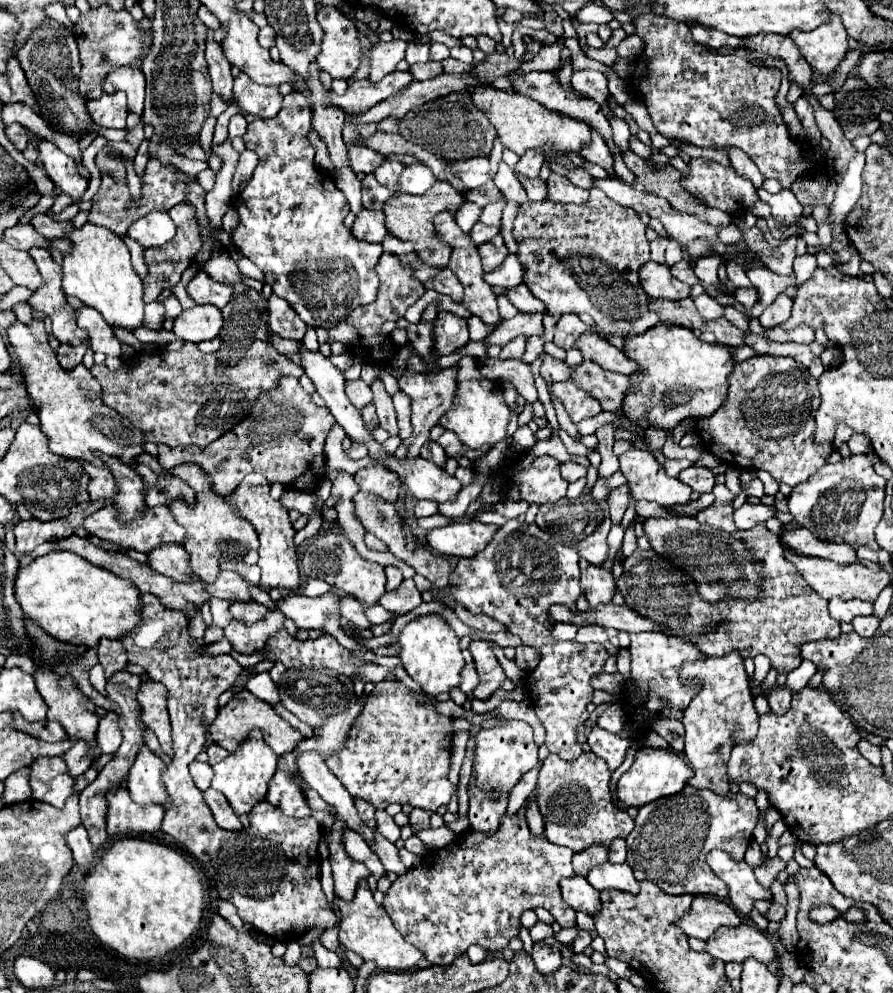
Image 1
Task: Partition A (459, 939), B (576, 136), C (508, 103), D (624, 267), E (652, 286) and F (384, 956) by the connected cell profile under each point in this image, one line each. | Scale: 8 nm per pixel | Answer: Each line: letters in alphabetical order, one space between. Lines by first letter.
A
B C
D
E
F

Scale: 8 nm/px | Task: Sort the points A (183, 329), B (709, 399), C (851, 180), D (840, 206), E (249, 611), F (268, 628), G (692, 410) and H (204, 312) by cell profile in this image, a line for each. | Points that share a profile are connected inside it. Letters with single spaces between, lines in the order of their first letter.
A H
B G
C D
E
F

